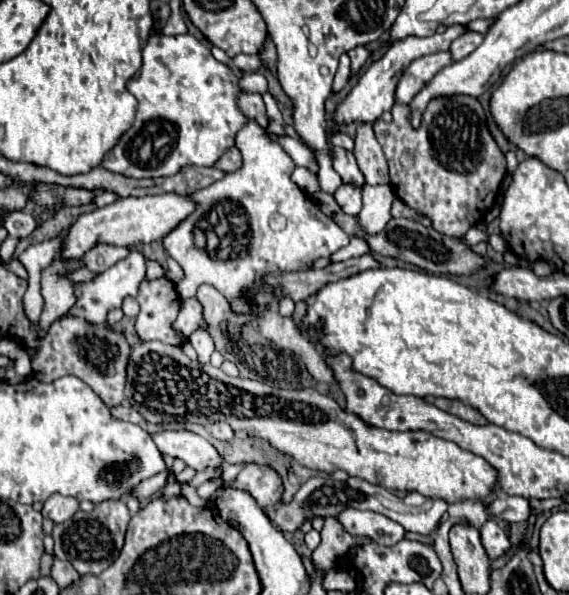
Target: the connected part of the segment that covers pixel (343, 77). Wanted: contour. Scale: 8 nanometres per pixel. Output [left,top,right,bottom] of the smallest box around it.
[333,54,351,92]

